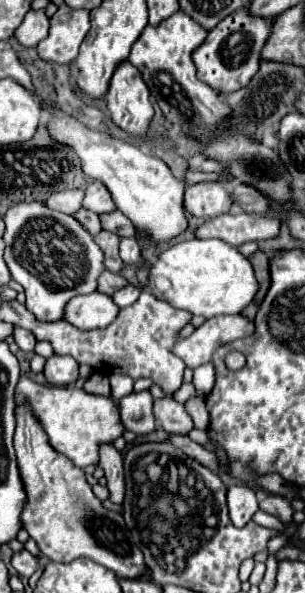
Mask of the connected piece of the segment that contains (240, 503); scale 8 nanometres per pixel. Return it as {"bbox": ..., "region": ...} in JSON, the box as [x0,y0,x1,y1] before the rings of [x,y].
{"bbox":[228,485,258,527],"region":[[[232,485],[228,487],[228,509],[230,519],[236,527],[244,527],[252,515],[258,511],[256,491],[248,485]]]}

